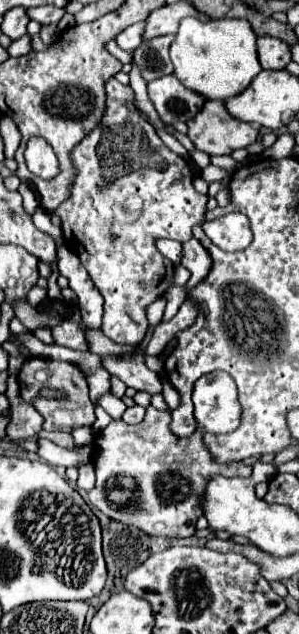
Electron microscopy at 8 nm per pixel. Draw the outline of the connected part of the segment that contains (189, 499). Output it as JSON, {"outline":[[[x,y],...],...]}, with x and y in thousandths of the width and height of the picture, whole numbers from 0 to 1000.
{"outline":[[[361,618],[328,631],[381,666],[314,694],[328,722],[314,722],[321,767],[301,773],[301,792],[375,820],[455,830],[502,845],[629,849],[649,842],[656,817],[676,814],[669,789],[689,760],[716,748],[809,754],[843,748],[843,735],[816,729],[756,729],[756,735],[716,729],[662,681],[635,691],[595,691],[569,678],[569,650],[495,640],[475,669],[428,672],[405,662],[425,644],[405,629]]]}

